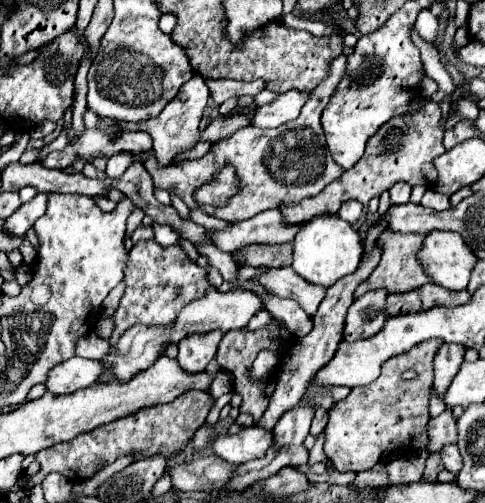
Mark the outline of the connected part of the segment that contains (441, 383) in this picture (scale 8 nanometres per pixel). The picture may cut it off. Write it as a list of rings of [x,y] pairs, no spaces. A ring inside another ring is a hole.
[[[442,344],[438,348],[434,358],[434,388],[440,398],[444,398],[444,392],[448,390],[452,376],[456,376],[456,370],[464,360],[464,350],[466,348],[460,344]]]

